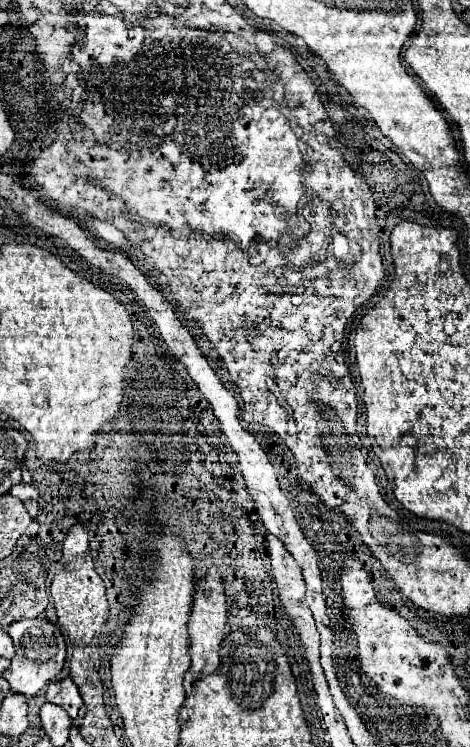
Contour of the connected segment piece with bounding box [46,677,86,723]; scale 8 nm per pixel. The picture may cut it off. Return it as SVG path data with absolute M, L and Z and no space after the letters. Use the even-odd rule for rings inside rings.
M70 677L50 683L48 691L46 691L46 701L66 709L66 713L72 717L74 723L80 723L84 719L86 705L78 693L78 687L74 685L74 681Z

